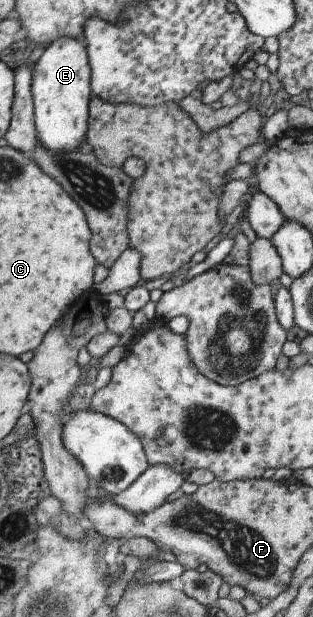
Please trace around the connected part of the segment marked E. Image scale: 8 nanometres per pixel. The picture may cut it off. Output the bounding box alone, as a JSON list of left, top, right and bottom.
[32,37,93,152]

